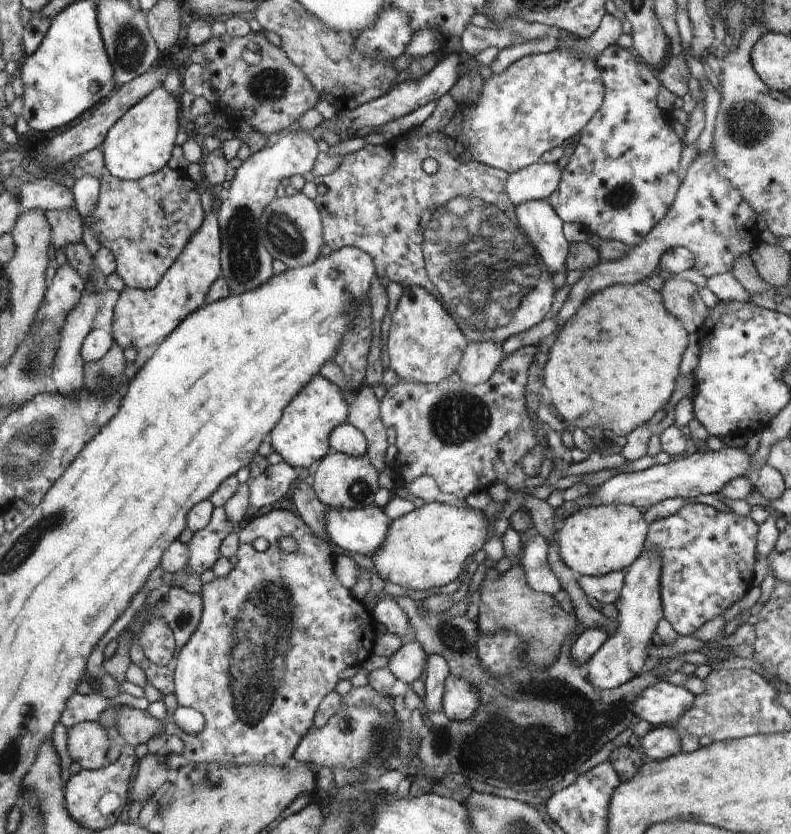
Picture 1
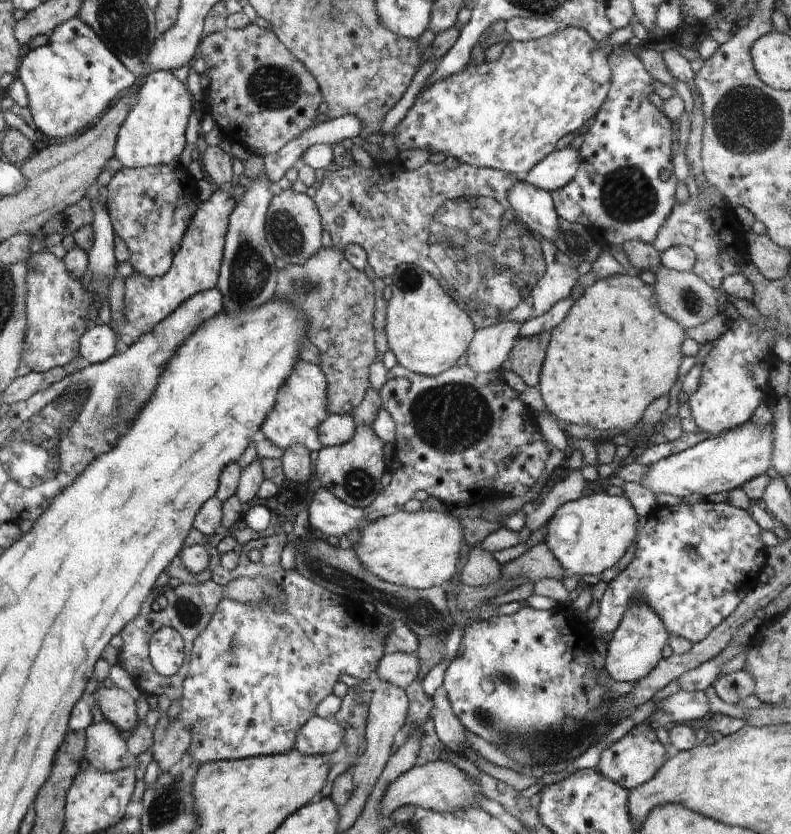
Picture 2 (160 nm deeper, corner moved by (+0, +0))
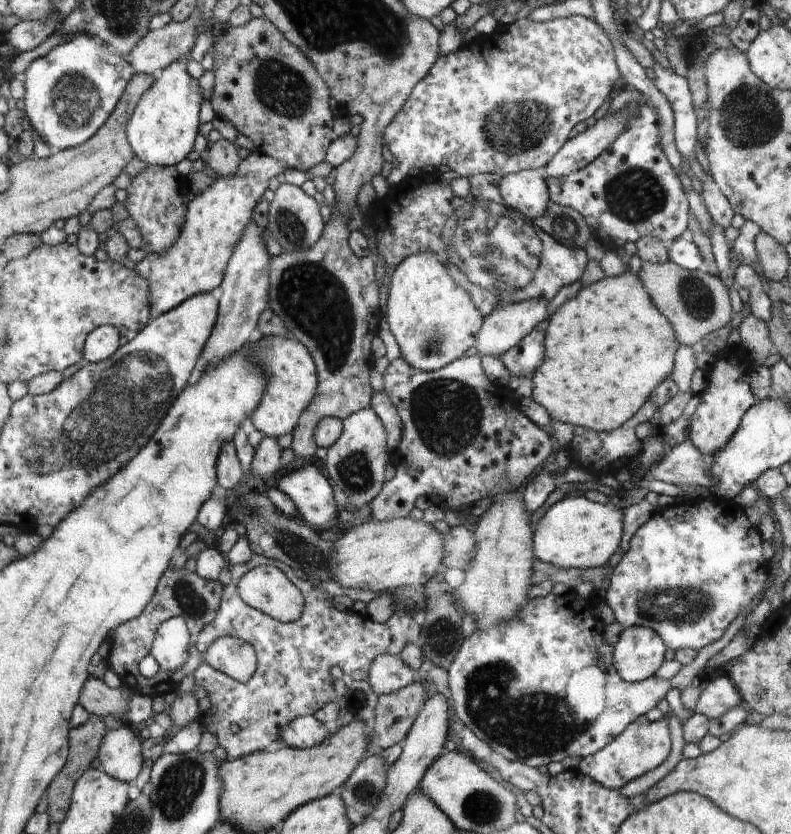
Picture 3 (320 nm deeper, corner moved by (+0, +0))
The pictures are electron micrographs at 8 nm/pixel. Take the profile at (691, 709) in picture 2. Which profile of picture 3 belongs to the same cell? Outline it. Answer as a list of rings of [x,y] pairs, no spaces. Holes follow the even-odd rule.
[[[720,676],[702,688],[694,712],[705,714],[710,719],[720,718],[740,703],[743,698],[734,683],[728,676]]]

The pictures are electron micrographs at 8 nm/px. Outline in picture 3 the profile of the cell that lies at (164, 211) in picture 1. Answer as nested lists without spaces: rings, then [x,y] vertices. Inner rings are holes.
[[[150,165],[132,181],[127,191],[128,200],[124,204],[129,215],[139,224],[146,243],[146,254],[166,253],[168,249],[172,249],[185,223],[186,207],[192,198],[186,176],[178,173],[175,165]]]

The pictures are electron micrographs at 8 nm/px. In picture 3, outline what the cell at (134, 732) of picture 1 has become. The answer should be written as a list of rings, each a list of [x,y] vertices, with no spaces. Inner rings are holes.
[[[94,675],[91,680],[86,682],[86,688],[79,698],[79,704],[82,705],[89,715],[118,717],[120,720],[128,723],[126,717],[126,707],[128,700],[134,694],[127,694],[122,688],[108,688],[102,680],[98,680]]]

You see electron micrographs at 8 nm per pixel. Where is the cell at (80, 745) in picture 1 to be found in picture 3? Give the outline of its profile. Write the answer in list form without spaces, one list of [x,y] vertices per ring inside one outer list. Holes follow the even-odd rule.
[[[131,725],[107,730],[97,756],[100,768],[112,778],[134,782],[143,767],[141,744],[142,739]]]

